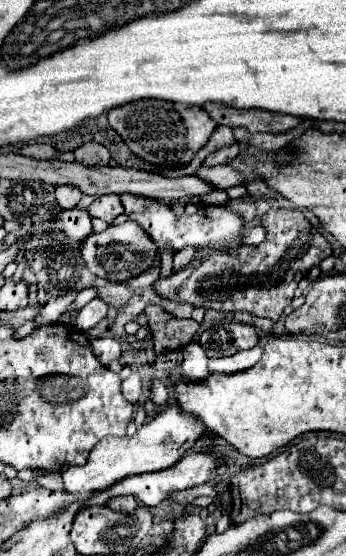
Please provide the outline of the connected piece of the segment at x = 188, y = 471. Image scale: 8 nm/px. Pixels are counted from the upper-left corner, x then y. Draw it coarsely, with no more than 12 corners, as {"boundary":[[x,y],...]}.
{"boundary":[[190,452],[172,468],[130,476],[86,506],[106,504],[108,498],[134,494],[154,508],[166,496],[206,484],[214,458]]}

